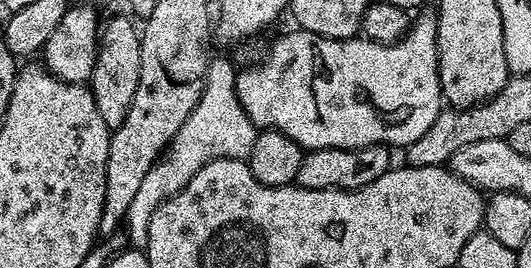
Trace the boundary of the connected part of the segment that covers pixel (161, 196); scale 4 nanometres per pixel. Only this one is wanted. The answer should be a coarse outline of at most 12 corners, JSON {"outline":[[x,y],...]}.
{"outline":[[209,59],[198,106],[142,178],[122,224],[147,249],[154,210],[211,160],[247,160],[258,129],[238,68]]}

